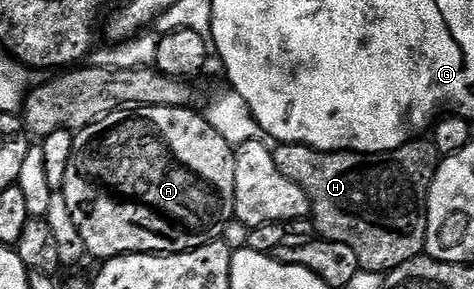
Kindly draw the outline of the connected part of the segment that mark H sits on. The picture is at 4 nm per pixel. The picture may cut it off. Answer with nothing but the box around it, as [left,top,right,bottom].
[273,138,440,273]

